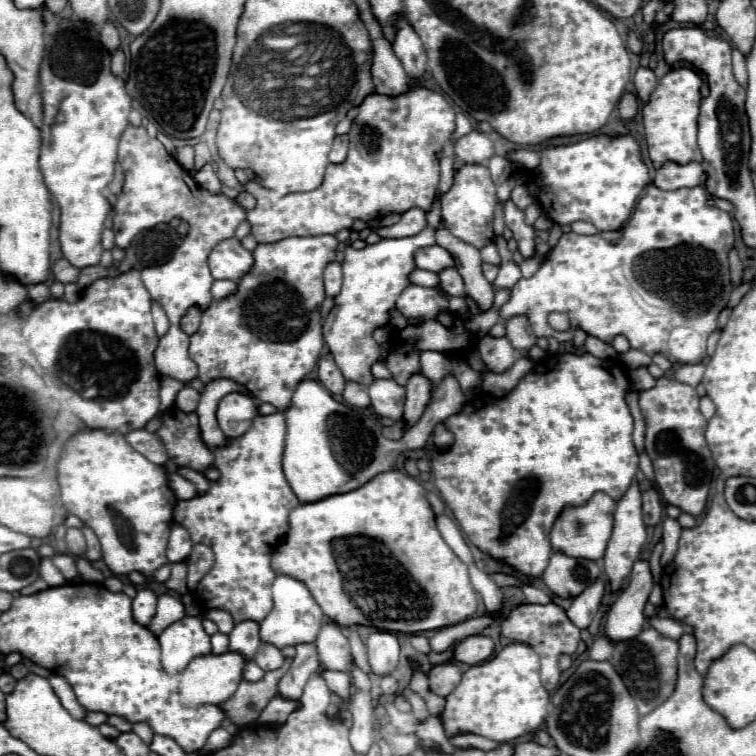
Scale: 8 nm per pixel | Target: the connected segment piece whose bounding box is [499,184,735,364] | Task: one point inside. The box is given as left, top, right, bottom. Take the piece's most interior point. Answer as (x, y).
(663, 283)

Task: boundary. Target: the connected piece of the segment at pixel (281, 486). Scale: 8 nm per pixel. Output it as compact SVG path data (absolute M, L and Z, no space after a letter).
M281 412L263 416L255 414L251 428L239 436L229 438L227 444L215 448L215 464L213 468L219 470L219 478L209 482L209 490L205 494L197 494L191 500L179 500L173 510L173 522L183 526L195 544L205 544L215 554L213 568L201 578L197 584L193 598L201 608L221 608L227 610L235 622L241 620L255 620L261 622L273 608L271 600L271 584L275 580L275 572L271 568L271 552L277 546L279 536L287 532L287 516L295 504L299 504L297 496L293 494L289 482L283 476L281 468L281 454L285 444L285 416Z

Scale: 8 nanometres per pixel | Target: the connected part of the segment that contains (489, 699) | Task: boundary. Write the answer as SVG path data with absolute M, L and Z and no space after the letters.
M509 644L491 660L471 666L461 684L449 694L443 726L447 736L457 732L473 732L495 742L511 742L519 736L541 728L549 706L549 692L539 680L539 656L527 644Z

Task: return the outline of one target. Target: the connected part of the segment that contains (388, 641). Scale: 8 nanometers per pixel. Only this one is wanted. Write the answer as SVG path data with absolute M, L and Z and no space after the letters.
M377 630L367 638L369 664L373 674L389 674L399 662L399 640L393 632Z

